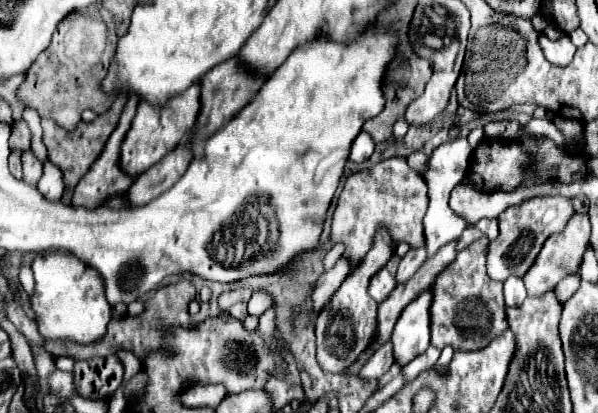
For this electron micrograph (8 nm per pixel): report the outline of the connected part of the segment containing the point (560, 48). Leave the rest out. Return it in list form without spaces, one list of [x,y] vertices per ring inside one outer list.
[[[540,32],[538,42],[540,42],[540,48],[542,48],[546,60],[552,62],[554,66],[566,66],[566,64],[572,60],[574,52],[576,52],[576,46],[570,42],[570,38],[560,38],[560,40],[552,42],[552,40],[548,40],[548,38]]]

